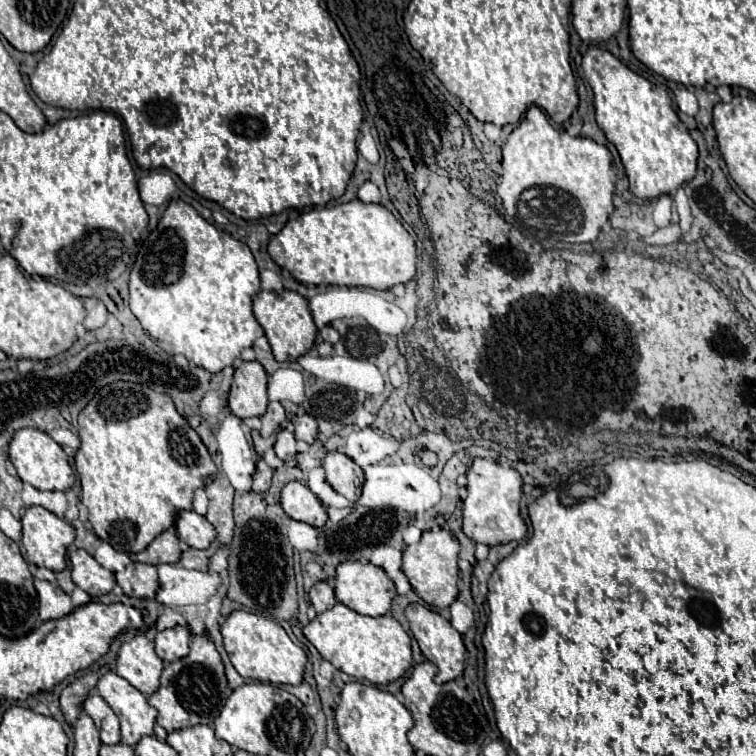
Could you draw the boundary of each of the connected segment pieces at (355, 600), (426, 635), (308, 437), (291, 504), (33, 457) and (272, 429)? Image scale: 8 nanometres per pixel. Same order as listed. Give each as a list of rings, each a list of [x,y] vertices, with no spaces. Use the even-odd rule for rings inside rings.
[[[344,561],[336,569],[336,599],[360,615],[380,617],[390,611],[396,595],[386,573],[364,561]]]
[[[418,603],[406,607],[406,619],[408,619],[410,631],[414,633],[424,657],[438,667],[438,673],[436,673],[434,681],[446,683],[446,681],[452,681],[452,679],[460,677],[462,671],[464,671],[464,663],[466,663],[466,647],[464,647],[462,635],[450,625],[450,621],[444,619],[440,613],[430,611],[428,607],[418,605]]]
[[[298,415],[292,419],[294,423],[294,435],[298,441],[306,441],[306,443],[314,443],[318,437],[318,425],[310,415]]]
[[[300,481],[288,483],[282,489],[280,501],[284,511],[296,521],[304,521],[314,527],[324,527],[324,523],[328,521],[328,513],[322,501]]]
[[[24,427],[20,429],[12,441],[10,441],[10,461],[16,467],[18,477],[24,483],[30,483],[32,487],[40,489],[40,491],[66,491],[74,485],[76,477],[72,471],[72,483],[70,483],[70,463],[68,463],[68,455],[64,453],[64,449],[44,431],[38,431],[34,427]]]
[[[278,401],[268,403],[268,411],[260,417],[260,421],[262,421],[260,435],[262,435],[262,437],[270,437],[272,433],[276,433],[276,431],[280,429],[280,425],[282,425],[284,419],[286,419],[286,415],[284,415],[282,405],[280,405]]]

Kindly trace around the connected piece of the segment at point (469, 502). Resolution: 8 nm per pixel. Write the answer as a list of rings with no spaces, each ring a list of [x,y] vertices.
[[[474,459],[472,467],[466,471],[468,497],[464,499],[464,533],[474,543],[484,543],[488,547],[504,545],[510,541],[522,541],[526,537],[526,525],[520,517],[520,497],[522,479],[520,473],[508,465],[500,465],[488,459]]]

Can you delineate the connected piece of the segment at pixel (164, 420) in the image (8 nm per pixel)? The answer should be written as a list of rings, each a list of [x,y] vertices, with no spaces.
[[[116,381],[106,385],[78,415],[78,433],[82,445],[74,469],[82,483],[80,501],[90,513],[88,521],[94,533],[120,553],[140,553],[156,535],[170,529],[180,511],[192,509],[194,491],[204,487],[218,471],[198,433],[176,411],[172,399],[138,383]]]

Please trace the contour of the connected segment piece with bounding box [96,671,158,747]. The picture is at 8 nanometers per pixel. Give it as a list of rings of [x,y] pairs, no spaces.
[[[108,671],[100,677],[96,689],[120,719],[120,743],[134,747],[142,735],[154,735],[154,719],[158,711],[150,707],[146,697],[124,677]]]

